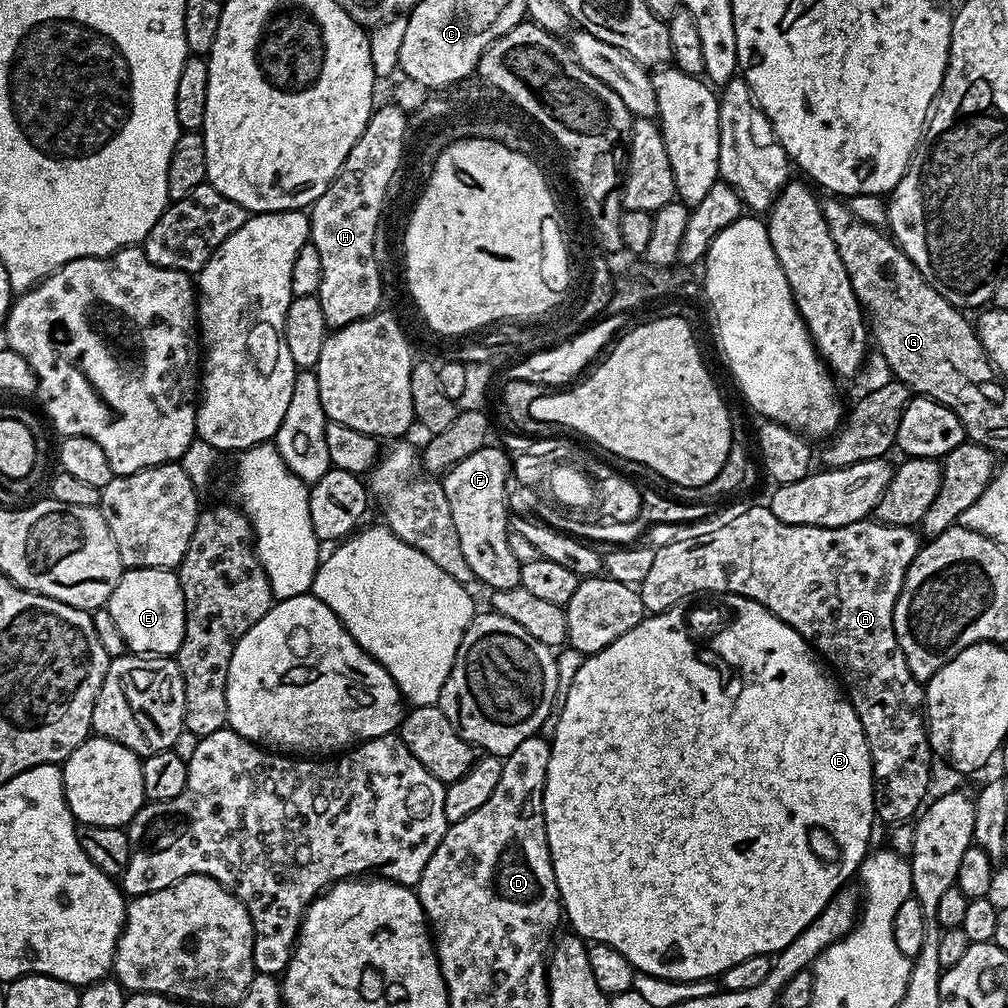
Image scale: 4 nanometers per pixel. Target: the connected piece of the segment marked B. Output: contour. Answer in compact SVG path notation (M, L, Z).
M736 596L736 612L740 612L740 620L708 648L708 652L700 652L700 648L694 646L692 634L690 631L689 621L680 613L679 607L667 608L665 612L645 615L644 621L634 630L626 630L622 638L610 642L610 646L603 648L601 652L596 652L583 661L584 665L577 670L572 676L572 685L568 688L568 693L563 693L562 703L558 708L556 720L556 733L550 736L552 749L550 750L550 766L546 774L544 783L544 829L548 839L548 849L552 855L552 865L554 866L554 878L560 891L560 903L562 905L563 915L566 920L572 923L571 931L575 935L583 938L588 942L606 944L613 947L618 954L622 954L632 963L637 973L646 976L660 976L663 980L708 980L718 978L730 966L738 966L738 962L743 962L746 958L755 956L766 956L781 952L830 902L830 898L836 895L841 888L849 883L848 880L857 875L860 865L863 864L865 856L870 851L868 839L872 836L872 824L874 825L874 809L872 806L872 759L870 750L866 742L866 734L862 730L862 722L858 714L852 709L852 703L849 702L847 695L842 691L841 685L837 683L831 675L824 673L825 665L818 659L817 653L811 644L807 644L786 622L782 622L771 612L766 610L758 602L753 600L749 604L744 604L744 596Z

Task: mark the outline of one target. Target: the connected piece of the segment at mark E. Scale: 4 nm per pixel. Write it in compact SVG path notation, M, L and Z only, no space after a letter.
M130 568L121 571L118 586L107 605L110 618L118 622L125 645L145 656L171 656L182 646L184 599L179 575L171 568Z

